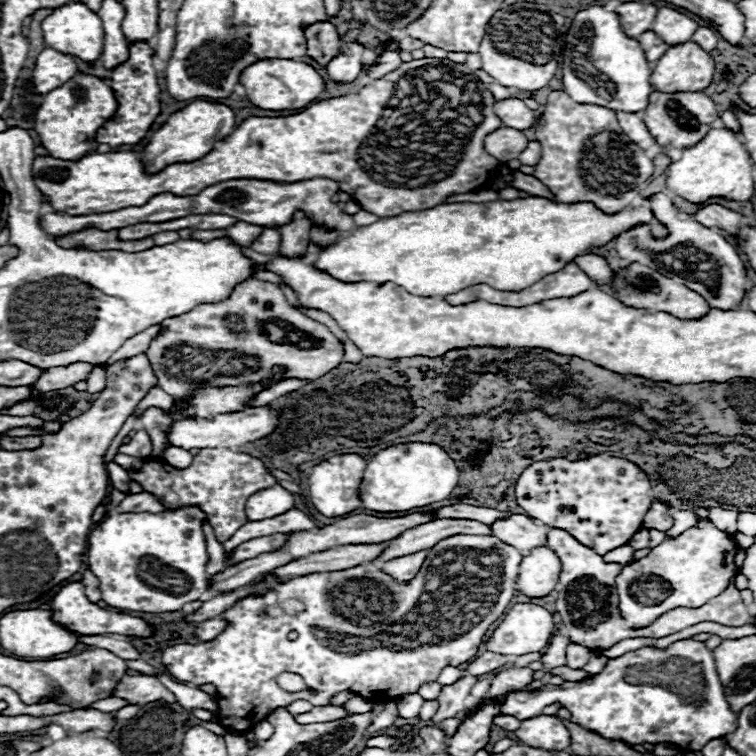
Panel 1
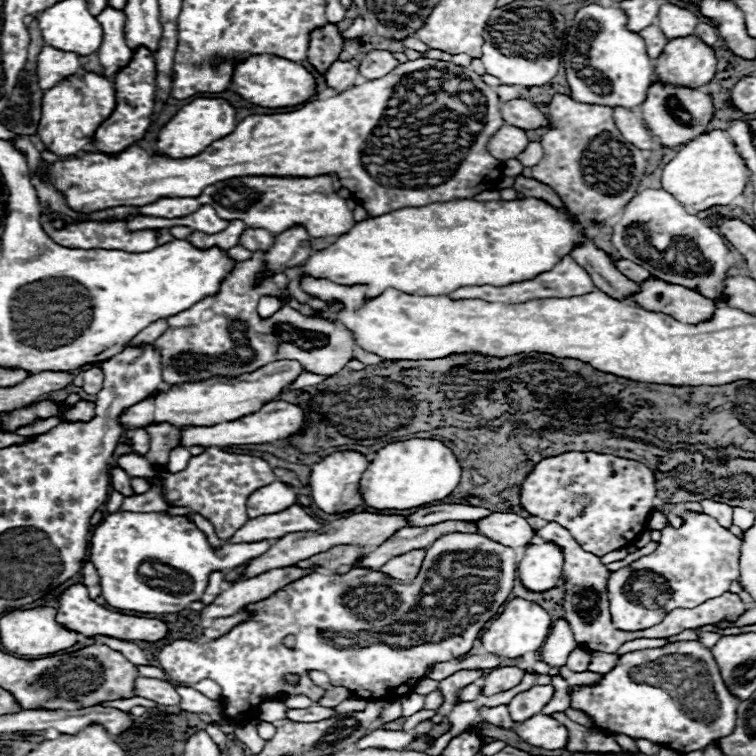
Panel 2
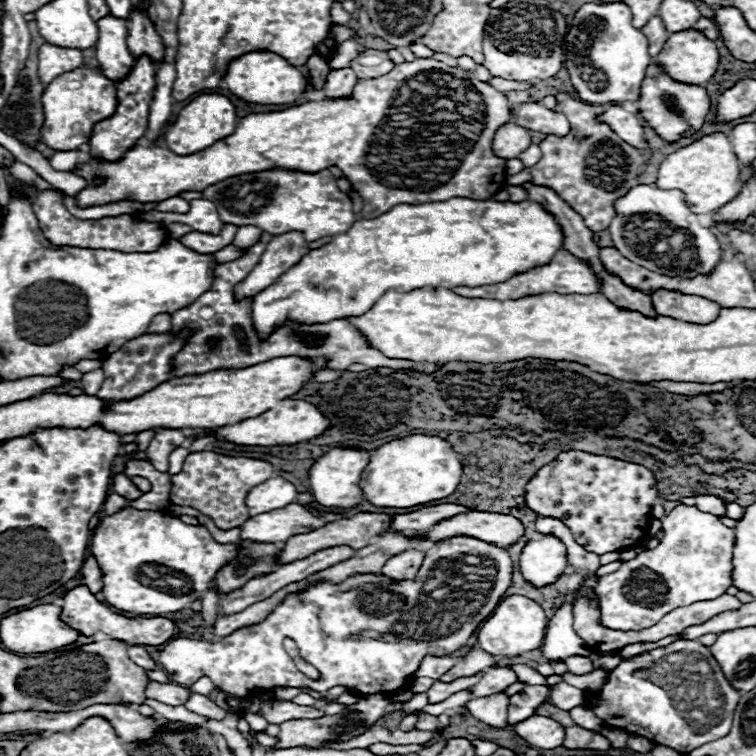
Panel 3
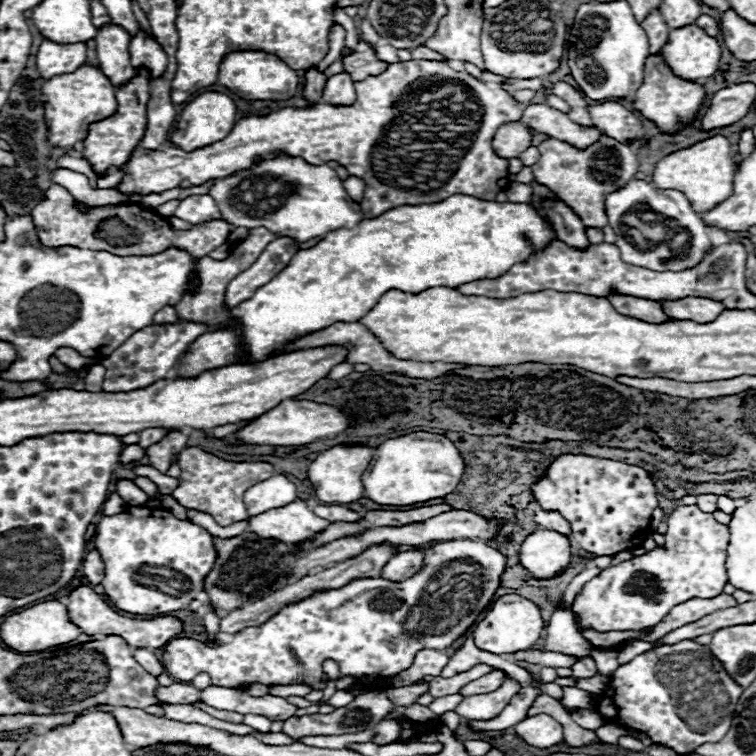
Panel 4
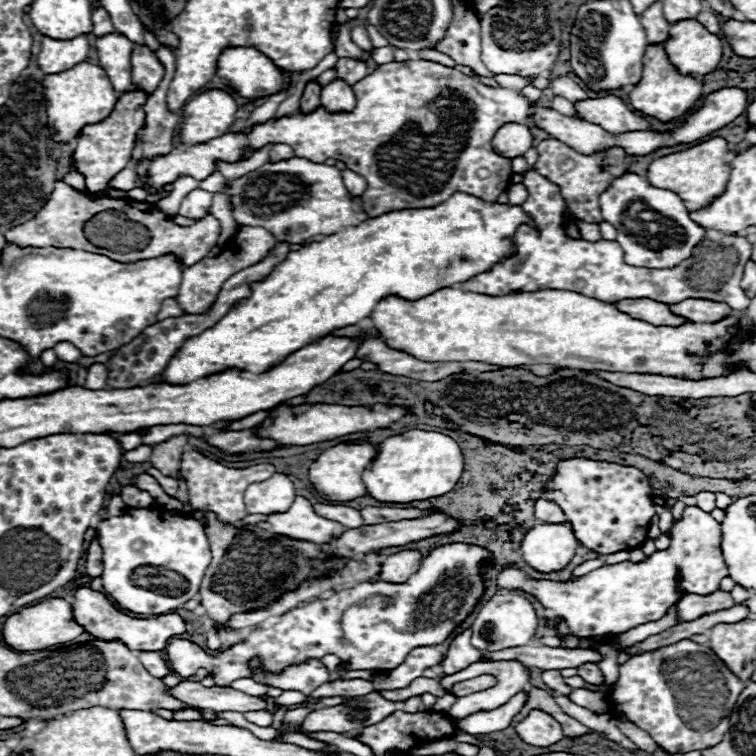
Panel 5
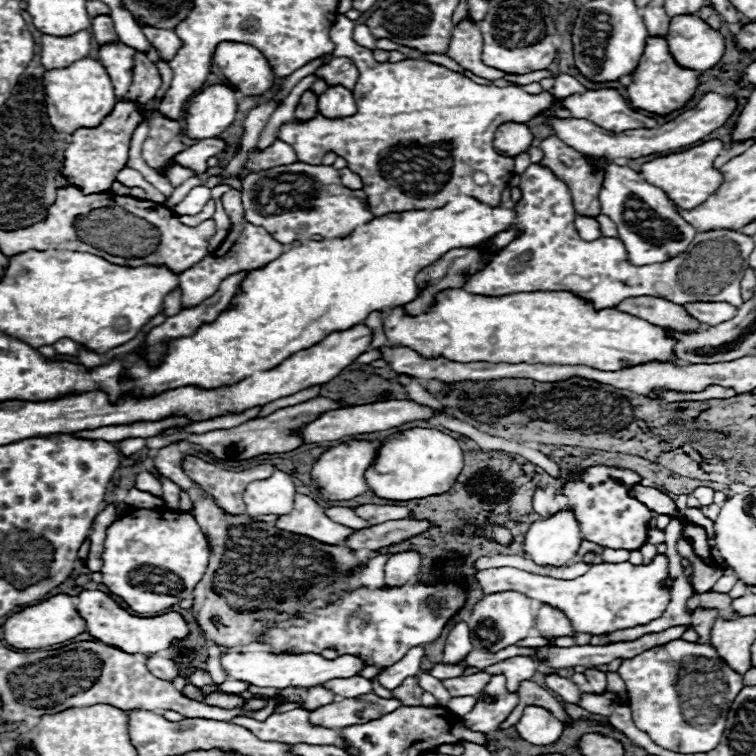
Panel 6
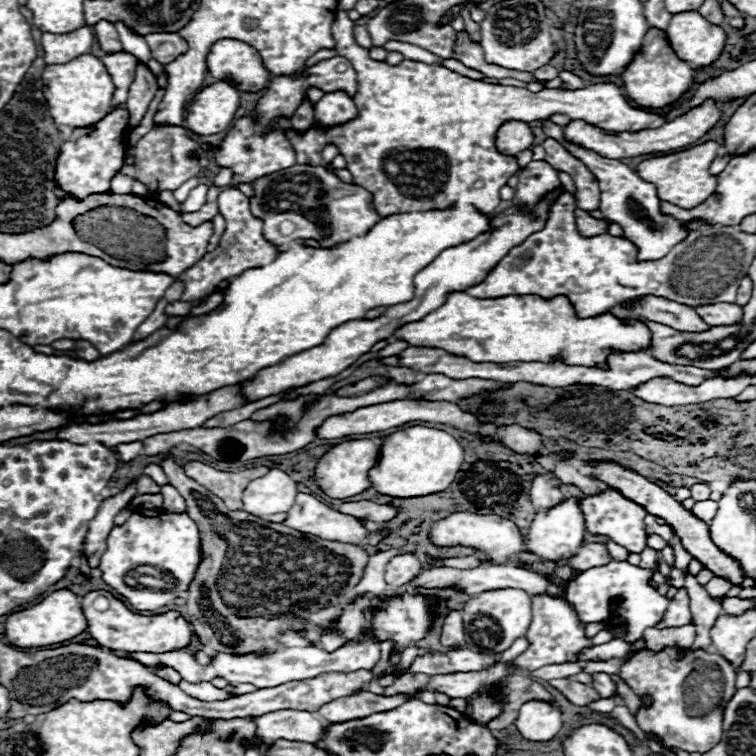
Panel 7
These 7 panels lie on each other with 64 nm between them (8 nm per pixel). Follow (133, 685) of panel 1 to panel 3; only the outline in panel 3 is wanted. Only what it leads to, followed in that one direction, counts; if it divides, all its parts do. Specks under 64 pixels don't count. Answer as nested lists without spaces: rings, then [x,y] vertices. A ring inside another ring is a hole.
[[[150,682],[146,684],[146,692],[144,696],[146,698],[154,698],[162,704],[170,704],[170,706],[178,706],[178,704],[184,704],[188,700],[188,690],[190,688],[184,688],[180,684],[160,684],[160,682]]]

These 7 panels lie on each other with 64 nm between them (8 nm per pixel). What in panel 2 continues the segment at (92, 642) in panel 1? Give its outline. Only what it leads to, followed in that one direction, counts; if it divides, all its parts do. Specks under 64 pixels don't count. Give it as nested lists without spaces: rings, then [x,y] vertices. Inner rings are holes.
[[[100,636],[98,642],[114,648],[114,650],[118,650],[122,654],[126,654],[126,660],[130,660],[132,664],[148,664],[144,652],[134,642],[128,642],[128,640],[110,640],[108,636]]]

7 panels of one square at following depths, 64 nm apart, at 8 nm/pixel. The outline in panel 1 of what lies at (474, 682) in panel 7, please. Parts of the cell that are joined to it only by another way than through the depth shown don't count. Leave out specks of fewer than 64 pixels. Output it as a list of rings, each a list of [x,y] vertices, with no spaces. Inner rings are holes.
[[[510,668],[510,670],[502,670],[502,672],[498,672],[494,676],[488,694],[490,696],[510,694],[510,692],[522,690],[532,680],[534,680],[534,672],[530,668]]]

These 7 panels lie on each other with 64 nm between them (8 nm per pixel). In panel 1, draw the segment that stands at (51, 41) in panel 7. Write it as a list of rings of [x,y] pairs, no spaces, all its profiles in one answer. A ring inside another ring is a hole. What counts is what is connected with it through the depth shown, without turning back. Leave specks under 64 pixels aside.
[[[46,48],[36,58],[36,66],[32,72],[34,88],[38,88],[38,92],[42,92],[42,96],[44,96],[44,94],[52,92],[54,88],[62,86],[72,76],[76,76],[76,72],[78,72],[78,68],[76,68],[76,62],[72,56]]]

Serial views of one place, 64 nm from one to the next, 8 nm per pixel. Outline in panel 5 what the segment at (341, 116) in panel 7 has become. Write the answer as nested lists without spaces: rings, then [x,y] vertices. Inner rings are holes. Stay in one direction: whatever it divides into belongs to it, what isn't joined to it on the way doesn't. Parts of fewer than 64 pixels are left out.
[[[334,78],[330,84],[326,84],[322,88],[320,102],[330,112],[342,112],[342,110],[348,112],[356,106],[356,96],[354,96],[352,86],[348,86],[344,80]]]

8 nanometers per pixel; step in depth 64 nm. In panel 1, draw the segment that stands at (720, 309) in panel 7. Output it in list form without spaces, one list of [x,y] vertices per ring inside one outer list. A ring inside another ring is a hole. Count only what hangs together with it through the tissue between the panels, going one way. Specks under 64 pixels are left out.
[[[630,262],[630,264],[622,266],[620,270],[616,270],[614,280],[612,280],[612,288],[614,288],[612,296],[618,302],[622,302],[622,304],[626,304],[630,308],[670,312],[672,316],[678,316],[682,320],[702,318],[710,310],[710,306],[706,304],[706,300],[698,292],[686,288],[684,284],[676,284],[674,280],[670,280],[670,278],[646,268],[644,264],[638,264],[638,262]]]

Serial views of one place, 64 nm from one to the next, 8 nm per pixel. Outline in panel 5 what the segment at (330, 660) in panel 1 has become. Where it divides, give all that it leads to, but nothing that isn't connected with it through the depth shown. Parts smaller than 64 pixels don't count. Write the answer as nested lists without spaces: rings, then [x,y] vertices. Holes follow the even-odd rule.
[[[462,542],[444,544],[434,548],[424,558],[420,570],[402,584],[364,582],[364,598],[354,604],[344,606],[344,602],[336,602],[336,598],[332,596],[332,598],[310,602],[306,606],[292,608],[272,628],[254,628],[244,640],[232,644],[226,650],[206,652],[204,648],[200,648],[190,640],[174,638],[164,648],[166,660],[170,664],[170,670],[182,678],[190,678],[196,674],[198,668],[206,668],[216,686],[230,686],[238,678],[250,678],[252,676],[250,660],[254,656],[262,660],[264,672],[282,672],[286,664],[302,664],[302,660],[310,660],[310,658],[320,660],[324,654],[336,654],[342,660],[342,666],[346,668],[346,672],[348,670],[390,672],[400,664],[404,664],[410,650],[418,646],[438,646],[444,640],[448,640],[448,636],[474,612],[476,604],[484,596],[484,576],[482,576],[484,564],[492,564],[492,552],[488,552],[486,548],[476,544],[462,544]]]

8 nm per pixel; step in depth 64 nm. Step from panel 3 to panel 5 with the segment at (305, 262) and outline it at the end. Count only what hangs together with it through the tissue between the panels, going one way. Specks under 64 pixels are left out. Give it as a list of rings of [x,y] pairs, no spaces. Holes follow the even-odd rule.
[[[452,194],[446,202],[434,208],[404,208],[386,212],[378,218],[368,218],[356,228],[344,228],[342,232],[326,236],[322,242],[312,242],[300,250],[288,254],[264,282],[252,284],[252,296],[238,300],[212,328],[184,342],[180,352],[170,360],[164,374],[154,382],[186,384],[198,382],[202,376],[216,374],[228,368],[242,368],[244,372],[264,372],[266,368],[282,362],[288,354],[312,344],[326,336],[334,328],[358,324],[368,318],[376,304],[388,296],[398,294],[406,300],[418,300],[444,286],[456,286],[472,276],[488,272],[498,260],[512,256],[516,244],[512,236],[520,224],[534,226],[534,220],[526,216],[522,206],[482,202],[470,194]]]

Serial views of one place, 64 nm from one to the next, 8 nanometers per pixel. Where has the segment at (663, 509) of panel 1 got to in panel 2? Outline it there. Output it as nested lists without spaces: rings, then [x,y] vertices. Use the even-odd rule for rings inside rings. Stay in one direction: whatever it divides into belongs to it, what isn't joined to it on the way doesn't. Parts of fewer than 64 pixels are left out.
[[[654,510],[654,512],[650,512],[650,520],[646,526],[648,526],[648,530],[662,530],[662,528],[666,528],[666,524],[668,524],[668,518],[662,512]]]

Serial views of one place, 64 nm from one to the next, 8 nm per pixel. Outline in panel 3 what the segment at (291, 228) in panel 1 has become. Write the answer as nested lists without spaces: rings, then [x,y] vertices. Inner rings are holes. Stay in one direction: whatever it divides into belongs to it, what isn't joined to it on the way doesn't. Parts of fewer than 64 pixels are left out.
[[[286,232],[286,234],[274,236],[268,242],[266,252],[262,254],[258,266],[254,266],[250,276],[246,276],[246,280],[236,286],[236,296],[238,298],[254,296],[262,288],[268,288],[280,274],[288,272],[294,264],[298,264],[298,260],[308,250],[310,248],[302,232]]]

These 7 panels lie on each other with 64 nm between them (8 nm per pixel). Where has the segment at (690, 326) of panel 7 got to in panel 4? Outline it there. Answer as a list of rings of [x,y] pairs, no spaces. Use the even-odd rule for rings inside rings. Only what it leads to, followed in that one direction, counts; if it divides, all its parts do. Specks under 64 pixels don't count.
[[[610,292],[608,300],[612,302],[612,306],[620,312],[620,314],[628,314],[628,316],[636,316],[640,320],[646,320],[646,322],[664,322],[664,320],[670,320],[664,312],[662,312],[662,306],[654,300],[646,300],[646,298],[636,298],[636,296],[622,296],[618,292]]]

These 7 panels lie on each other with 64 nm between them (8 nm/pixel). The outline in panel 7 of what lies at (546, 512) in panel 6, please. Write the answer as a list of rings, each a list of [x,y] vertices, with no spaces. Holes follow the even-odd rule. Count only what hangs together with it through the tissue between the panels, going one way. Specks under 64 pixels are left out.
[[[536,476],[534,482],[542,482],[542,484],[532,484],[530,488],[530,498],[532,498],[534,508],[546,510],[546,508],[554,508],[554,504],[560,504],[562,496],[558,490],[554,490],[554,486],[550,488],[550,484],[546,484],[542,476]]]

